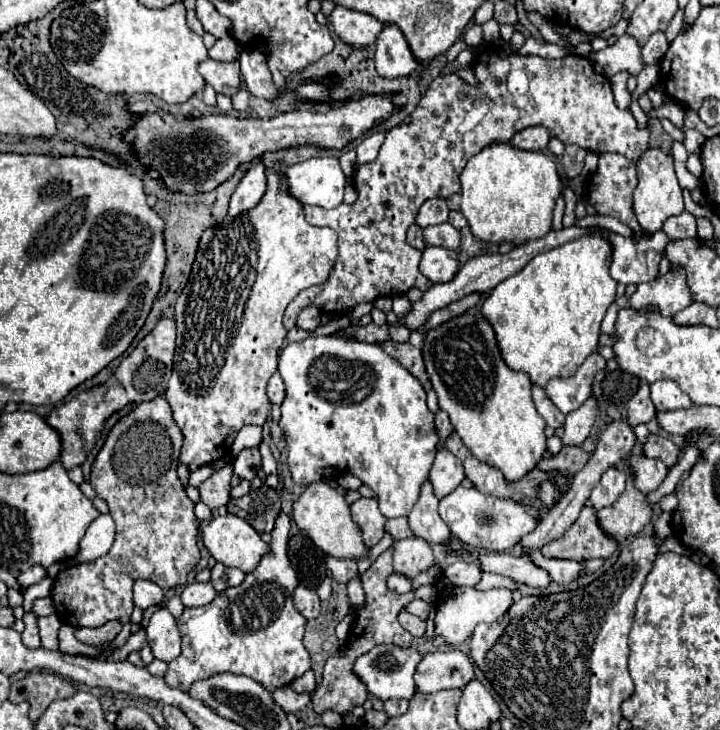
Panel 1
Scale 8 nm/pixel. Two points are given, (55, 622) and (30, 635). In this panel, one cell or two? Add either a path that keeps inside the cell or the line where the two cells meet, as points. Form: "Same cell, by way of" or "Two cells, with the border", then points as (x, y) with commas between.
Two cells, with the border (38, 617), (37, 625), (39, 628), (39, 635), (42, 646)

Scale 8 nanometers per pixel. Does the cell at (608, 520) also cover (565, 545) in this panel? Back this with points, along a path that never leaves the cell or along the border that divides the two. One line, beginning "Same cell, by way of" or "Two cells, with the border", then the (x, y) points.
Two cells, with the border (596, 510), (597, 521), (601, 531), (611, 539), (615, 539), (615, 541), (622, 544)

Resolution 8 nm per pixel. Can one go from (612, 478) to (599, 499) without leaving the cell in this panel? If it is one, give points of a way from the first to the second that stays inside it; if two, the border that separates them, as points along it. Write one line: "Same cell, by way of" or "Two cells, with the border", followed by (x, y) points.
Same cell, by way of (610, 487), (607, 502)

